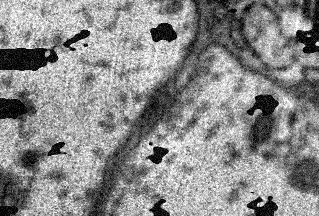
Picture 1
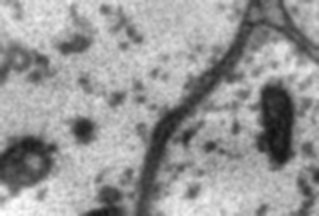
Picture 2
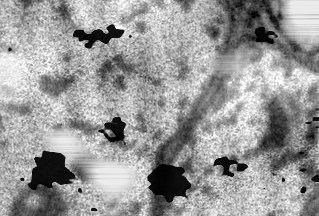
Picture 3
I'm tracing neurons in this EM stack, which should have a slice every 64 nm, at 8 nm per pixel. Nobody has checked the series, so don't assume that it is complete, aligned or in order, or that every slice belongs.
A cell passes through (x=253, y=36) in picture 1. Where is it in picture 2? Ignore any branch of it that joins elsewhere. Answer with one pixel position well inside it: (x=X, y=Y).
(x=305, y=3)

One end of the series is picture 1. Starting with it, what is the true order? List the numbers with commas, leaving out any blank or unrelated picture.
1, 3, 2

